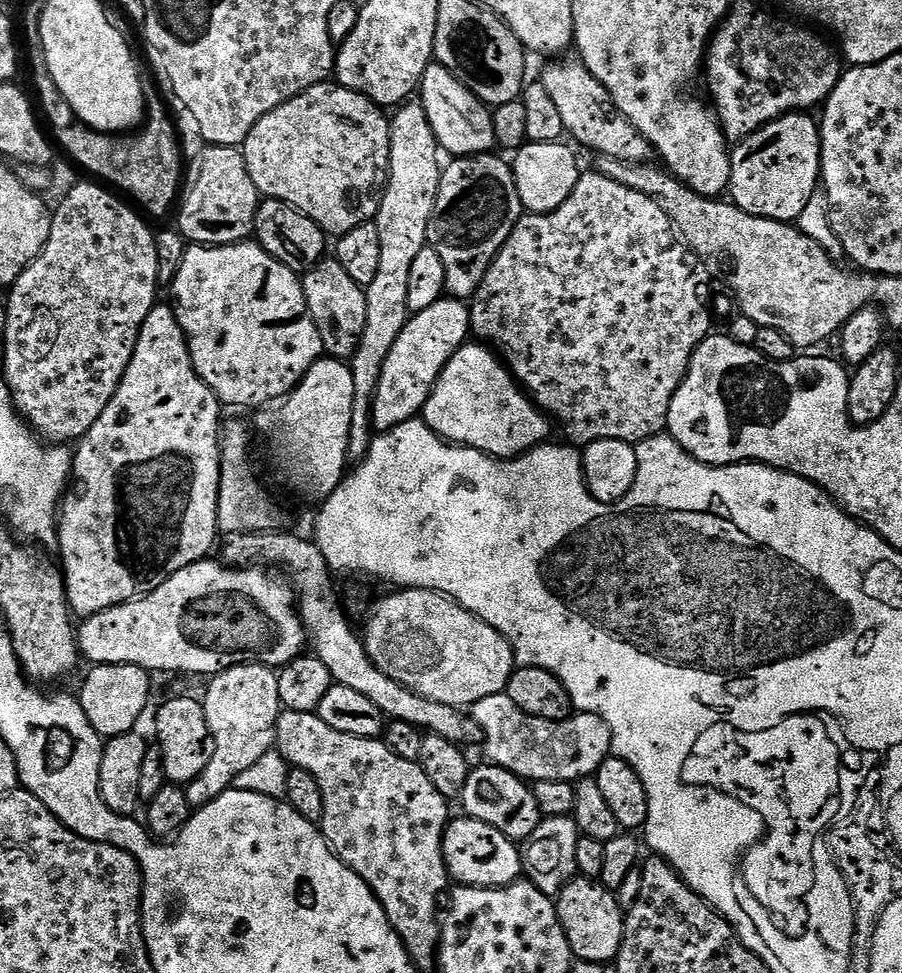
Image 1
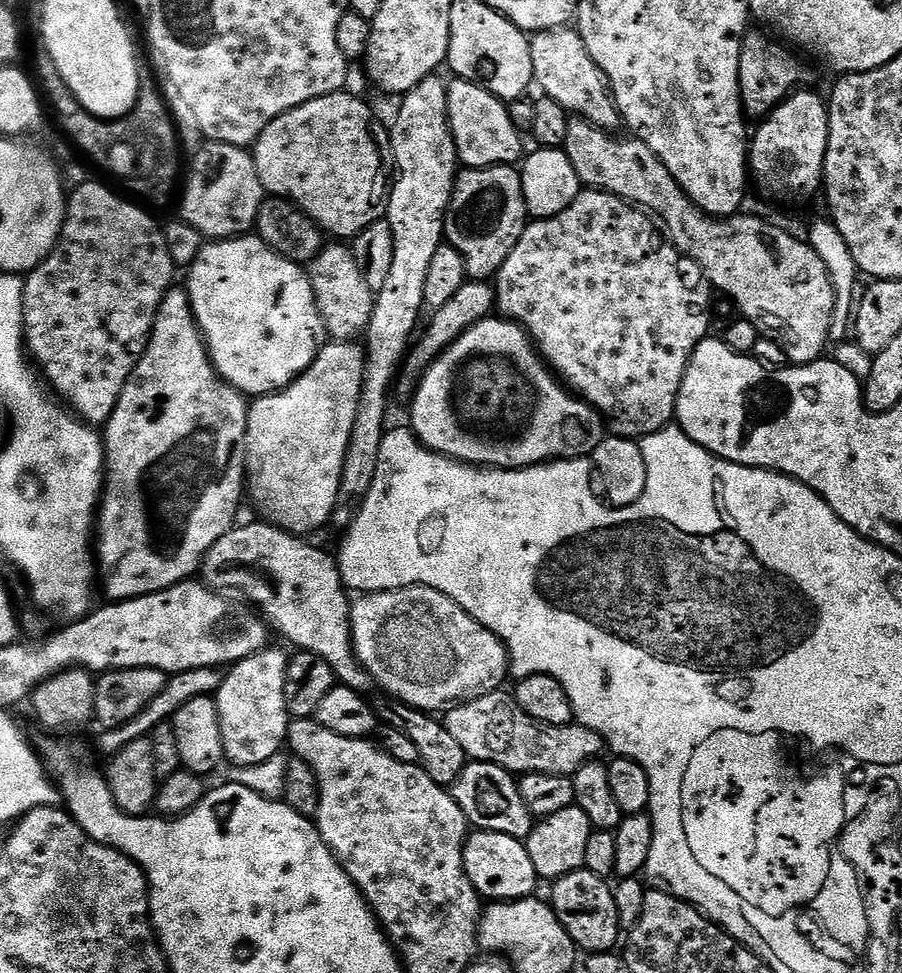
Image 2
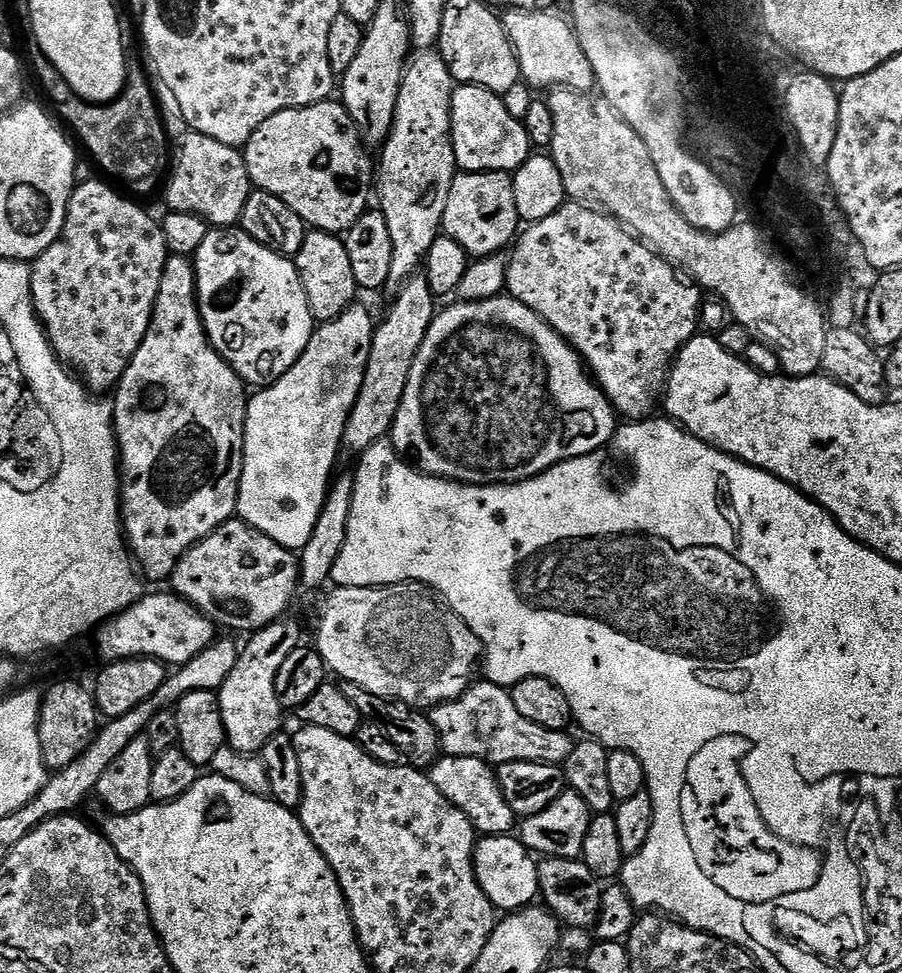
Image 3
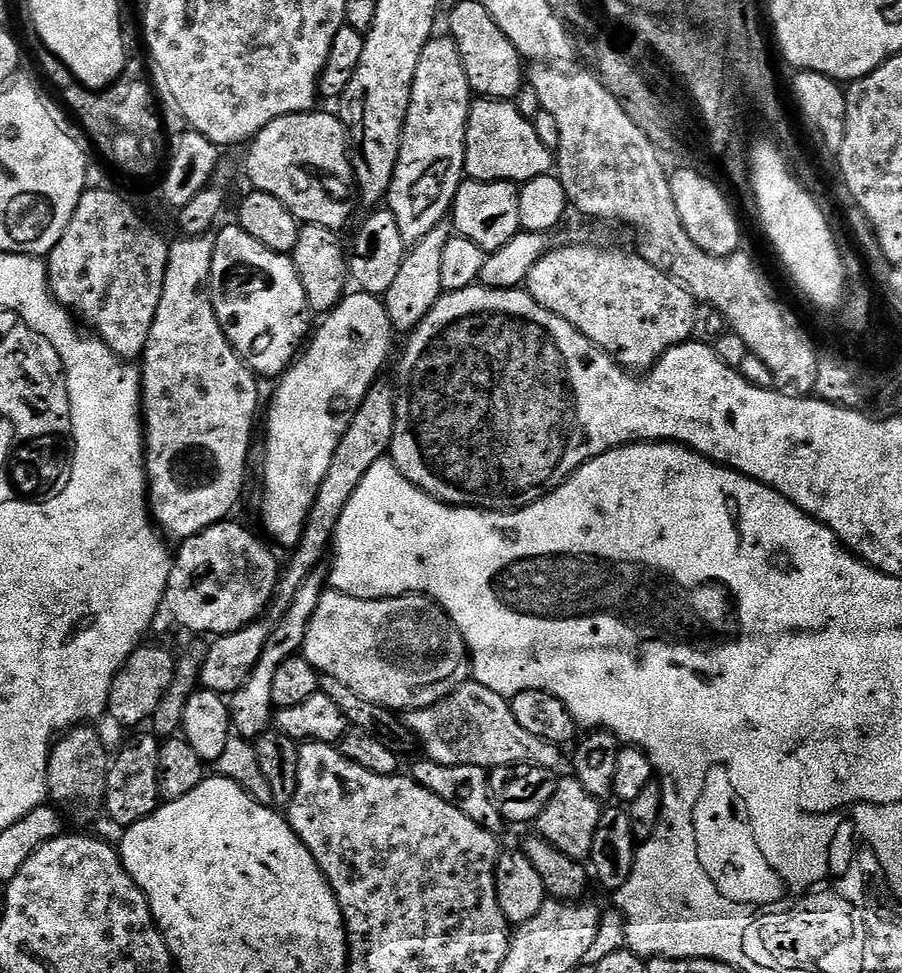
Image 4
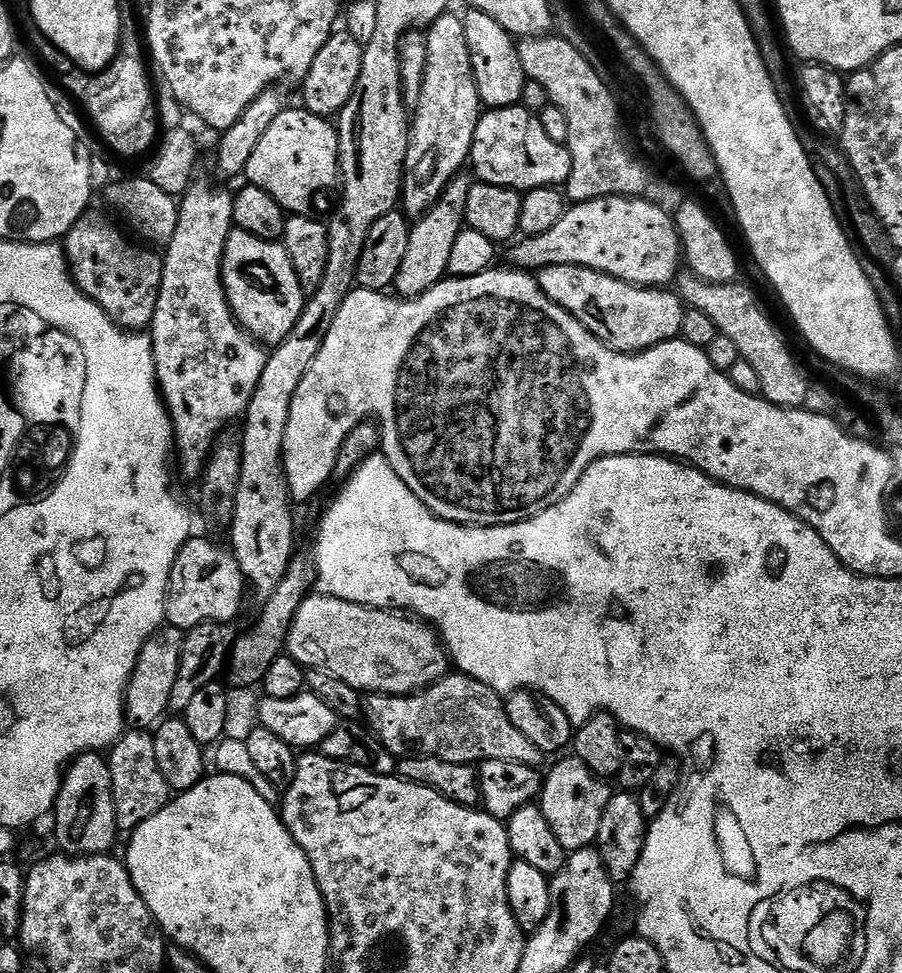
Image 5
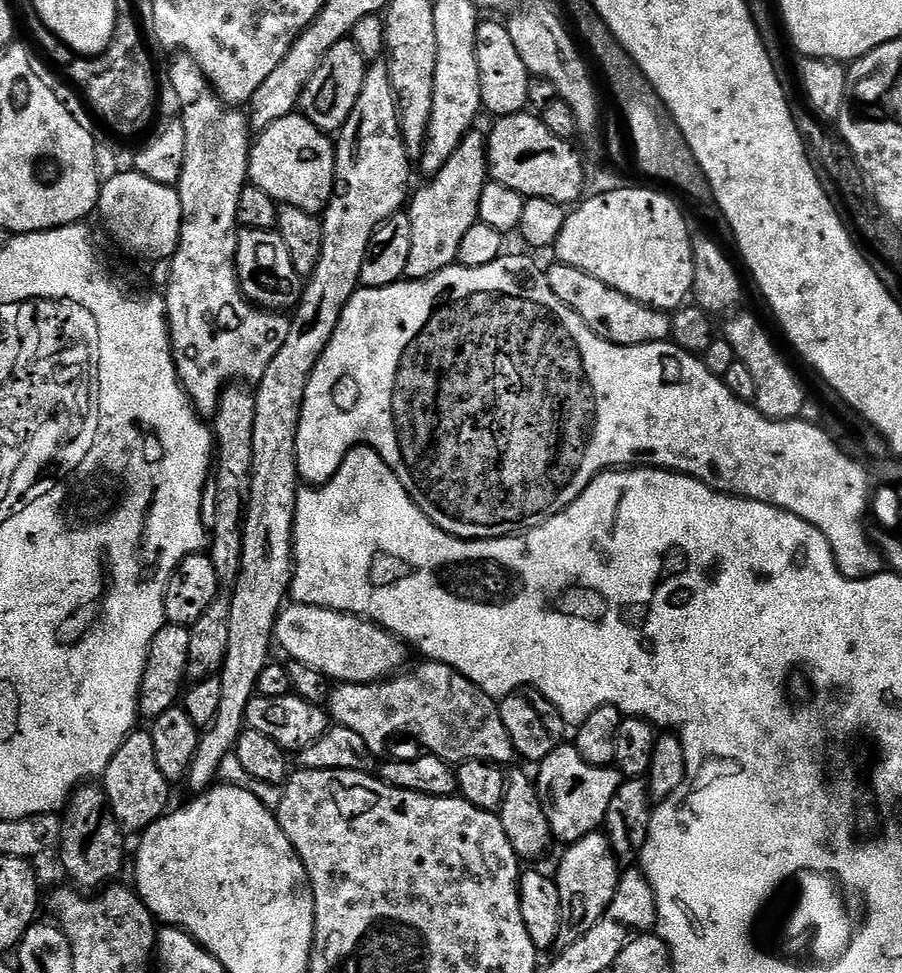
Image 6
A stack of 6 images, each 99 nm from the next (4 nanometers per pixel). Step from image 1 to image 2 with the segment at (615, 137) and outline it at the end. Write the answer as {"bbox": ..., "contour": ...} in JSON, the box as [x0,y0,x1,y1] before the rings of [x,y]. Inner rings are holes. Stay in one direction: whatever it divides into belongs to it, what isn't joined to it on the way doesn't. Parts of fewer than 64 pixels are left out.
{"bbox":[530,26,621,130],"contour":[[[565,26],[556,29],[555,32],[537,32],[530,40],[530,58],[534,62],[534,84],[543,95],[548,96],[558,106],[562,106],[573,117],[586,120],[596,128],[616,130],[621,127],[620,113],[616,110],[616,101],[612,99],[612,85],[608,83],[606,74],[590,58],[590,50],[586,50],[586,42],[582,42],[579,31]]]}

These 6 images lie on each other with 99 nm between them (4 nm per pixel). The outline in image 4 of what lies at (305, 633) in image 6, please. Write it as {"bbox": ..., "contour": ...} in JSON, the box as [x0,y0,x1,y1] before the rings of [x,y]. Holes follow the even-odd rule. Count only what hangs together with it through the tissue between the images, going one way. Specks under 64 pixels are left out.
{"bbox":[302,590,466,710],"contour":[[[326,590],[320,595],[318,610],[314,610],[314,618],[310,618],[308,623],[302,655],[317,672],[335,676],[361,699],[391,710],[430,707],[434,703],[432,688],[437,688],[437,693],[440,694],[451,692],[461,679],[460,667],[463,664],[465,667],[466,664],[464,639],[458,626],[454,626],[452,619],[445,614],[444,607],[427,594],[405,594],[367,600]]]}

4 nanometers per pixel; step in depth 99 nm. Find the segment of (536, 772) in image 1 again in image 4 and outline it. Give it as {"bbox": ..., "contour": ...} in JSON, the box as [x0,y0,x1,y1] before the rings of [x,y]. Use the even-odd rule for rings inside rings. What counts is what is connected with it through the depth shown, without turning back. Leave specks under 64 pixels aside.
{"bbox":[407,683,561,770],"contour":[[[467,683],[441,695],[430,707],[407,713],[407,728],[419,747],[424,747],[427,759],[442,766],[478,766],[485,770],[511,764],[559,769],[561,745],[546,742],[546,738],[537,738],[530,730],[518,726],[518,718],[514,718],[512,705],[505,697],[481,684]]]}

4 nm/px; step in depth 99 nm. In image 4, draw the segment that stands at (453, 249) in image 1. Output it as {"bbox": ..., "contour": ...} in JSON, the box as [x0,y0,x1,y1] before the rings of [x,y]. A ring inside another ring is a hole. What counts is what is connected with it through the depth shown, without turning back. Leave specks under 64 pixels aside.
{"bbox":[450,179,522,253],"contour":[[[465,179],[450,209],[450,224],[455,235],[470,238],[474,246],[478,246],[484,253],[490,253],[506,246],[510,238],[522,231],[518,202],[520,194],[517,185],[510,180],[474,180]]]}

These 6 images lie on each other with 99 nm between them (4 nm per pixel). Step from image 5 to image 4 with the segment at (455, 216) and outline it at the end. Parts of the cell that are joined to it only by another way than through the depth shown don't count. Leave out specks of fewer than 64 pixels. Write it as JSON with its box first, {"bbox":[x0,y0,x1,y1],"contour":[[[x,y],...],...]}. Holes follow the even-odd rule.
{"bbox":[382,222,453,334],"contour":[[[441,222],[417,244],[411,245],[405,251],[404,261],[398,269],[397,276],[394,277],[394,283],[382,297],[384,308],[388,311],[388,321],[392,323],[393,329],[397,333],[408,334],[413,328],[417,328],[422,322],[422,318],[426,318],[426,314],[430,314],[434,302],[438,302],[438,298],[444,292],[439,263],[442,262],[442,246],[446,246],[446,242],[453,234],[453,229],[447,223]]]}

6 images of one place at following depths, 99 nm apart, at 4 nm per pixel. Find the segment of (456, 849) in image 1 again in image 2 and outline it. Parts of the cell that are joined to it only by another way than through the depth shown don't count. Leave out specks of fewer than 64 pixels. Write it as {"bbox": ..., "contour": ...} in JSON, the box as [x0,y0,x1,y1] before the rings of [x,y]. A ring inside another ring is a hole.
{"bbox":[464,831,538,902],"contour":[[[473,831],[464,841],[464,869],[476,893],[488,902],[521,900],[537,891],[535,888],[536,884],[538,885],[538,877],[534,870],[534,862],[530,862],[527,843],[518,838],[510,838],[510,834]]]}

